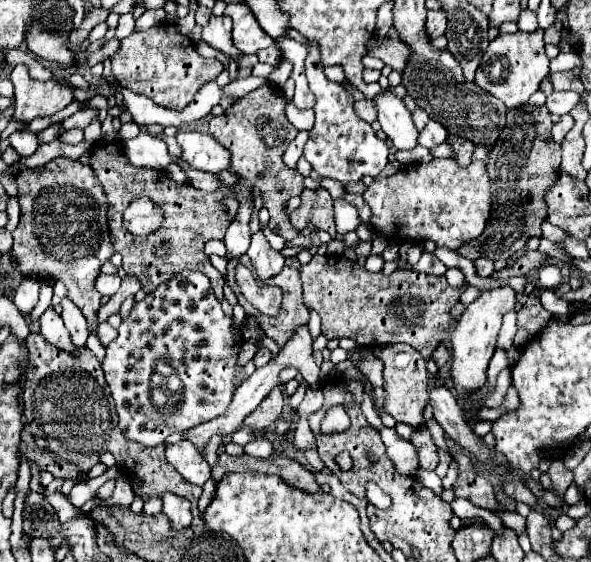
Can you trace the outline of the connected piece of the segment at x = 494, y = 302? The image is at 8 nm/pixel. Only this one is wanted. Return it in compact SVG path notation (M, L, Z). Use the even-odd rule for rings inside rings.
M495 287L489 291L483 291L471 305L467 305L465 313L457 321L453 335L451 335L451 347L453 347L453 381L459 393L471 393L473 389L479 389L485 385L485 371L489 365L489 359L495 351L495 341L501 329L501 319L507 311L511 311L517 303L517 293L511 287Z

